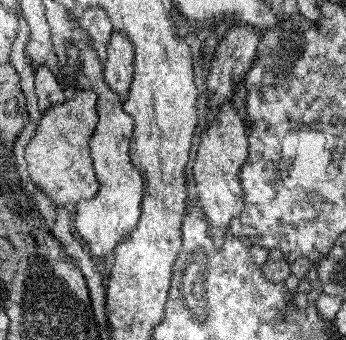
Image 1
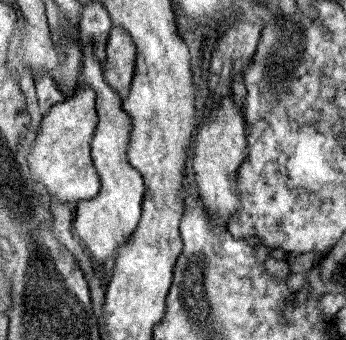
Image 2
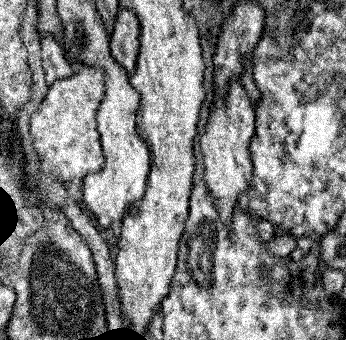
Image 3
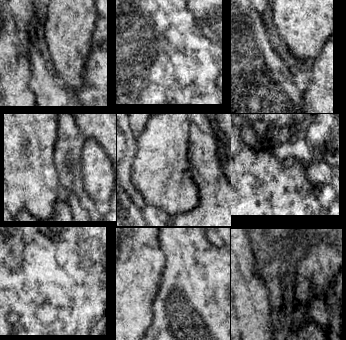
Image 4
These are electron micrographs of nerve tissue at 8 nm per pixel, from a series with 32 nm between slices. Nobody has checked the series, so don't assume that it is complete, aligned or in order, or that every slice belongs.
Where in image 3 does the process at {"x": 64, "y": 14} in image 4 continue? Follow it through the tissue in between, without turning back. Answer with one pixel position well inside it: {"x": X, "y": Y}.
{"x": 228, "y": 165}

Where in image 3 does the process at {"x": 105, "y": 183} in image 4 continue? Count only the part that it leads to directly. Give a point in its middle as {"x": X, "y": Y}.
{"x": 124, "y": 44}

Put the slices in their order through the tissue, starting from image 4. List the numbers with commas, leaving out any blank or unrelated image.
4, 2, 1, 3

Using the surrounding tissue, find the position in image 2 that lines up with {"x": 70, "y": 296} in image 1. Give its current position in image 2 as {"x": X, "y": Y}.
{"x": 70, "y": 296}

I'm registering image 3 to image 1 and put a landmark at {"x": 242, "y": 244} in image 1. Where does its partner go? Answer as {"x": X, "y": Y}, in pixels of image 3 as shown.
{"x": 249, "y": 217}

